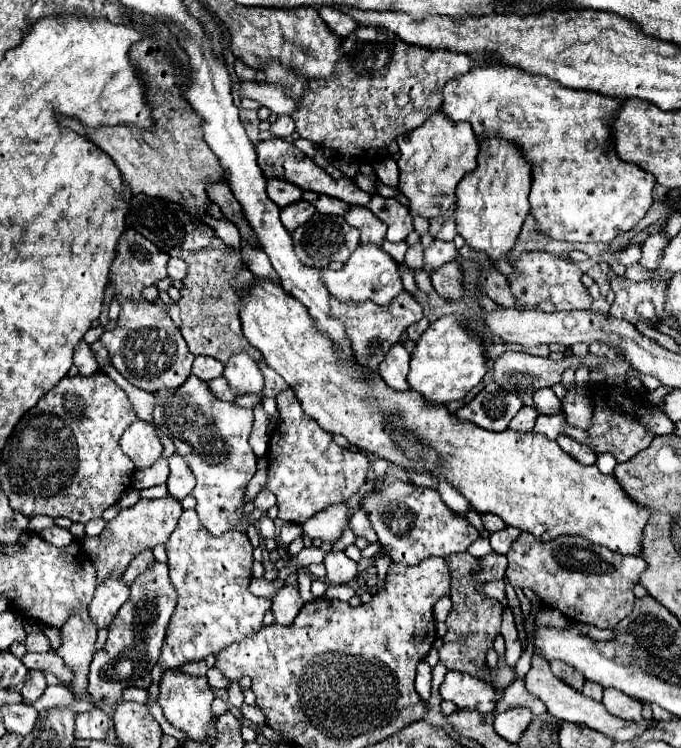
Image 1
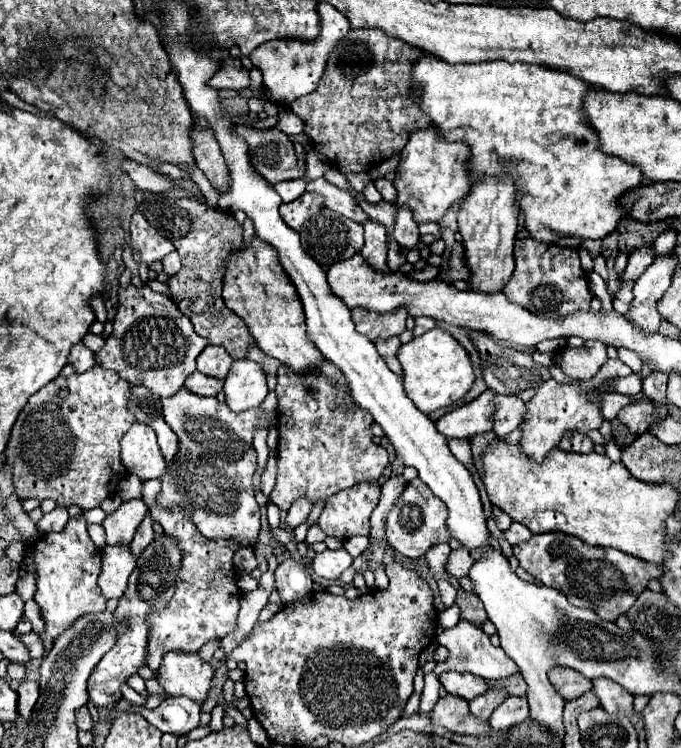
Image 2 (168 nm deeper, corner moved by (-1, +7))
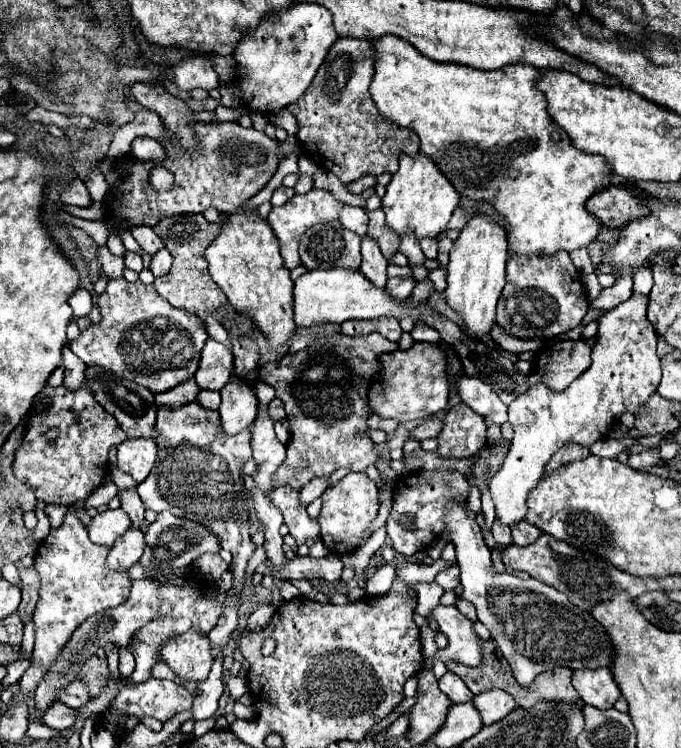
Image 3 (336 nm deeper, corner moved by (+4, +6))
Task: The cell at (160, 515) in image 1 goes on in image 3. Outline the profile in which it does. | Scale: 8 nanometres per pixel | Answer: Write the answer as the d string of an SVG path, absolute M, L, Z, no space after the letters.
M119 507L115 511L105 511L99 513L91 519L91 523L85 527L89 533L89 539L97 545L107 545L111 547L115 543L117 537L121 537L127 529L131 527L131 521L127 517L127 513Z

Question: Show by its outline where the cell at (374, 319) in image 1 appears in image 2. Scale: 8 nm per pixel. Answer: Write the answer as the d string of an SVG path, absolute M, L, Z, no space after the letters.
M352 310L352 320L356 324L356 330L364 334L370 342L376 342L378 338L390 338L398 336L406 328L408 310L392 310L392 314L376 314L374 310Z

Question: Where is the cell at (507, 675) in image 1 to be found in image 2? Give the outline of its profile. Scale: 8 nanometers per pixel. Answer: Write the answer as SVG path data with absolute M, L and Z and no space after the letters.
M460 620L454 628L450 630L442 630L438 636L436 636L436 642L440 646L446 646L450 650L450 658L446 662L438 662L434 672L436 674L442 674L442 672L448 672L448 670L456 670L456 672L472 672L476 676L482 676L486 680L504 680L508 676L514 676L514 674L520 674L516 662L512 662L512 658L508 658L508 654L504 654L502 648L496 648L490 644L490 638L474 624L470 622L464 622Z

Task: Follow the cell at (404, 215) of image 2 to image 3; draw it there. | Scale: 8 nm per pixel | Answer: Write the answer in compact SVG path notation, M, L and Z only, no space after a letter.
M407 231L407 233L403 235L399 251L409 259L409 265L423 265L423 263L425 263L425 255L423 255L423 251L421 251L421 247L419 247L419 241L417 241L417 237L413 235L413 231Z

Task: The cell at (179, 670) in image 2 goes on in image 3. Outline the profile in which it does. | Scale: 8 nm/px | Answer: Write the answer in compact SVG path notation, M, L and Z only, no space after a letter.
M195 627L183 635L173 635L159 651L163 661L187 681L203 681L209 675L213 655L207 635L199 635Z

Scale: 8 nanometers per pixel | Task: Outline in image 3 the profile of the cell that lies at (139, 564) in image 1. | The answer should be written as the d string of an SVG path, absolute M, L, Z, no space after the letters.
M123 489L123 491L117 491L117 497L121 501L121 509L129 515L133 527L139 529L141 521L145 519L145 515L143 515L145 513L145 507L143 507L137 491L135 489Z

